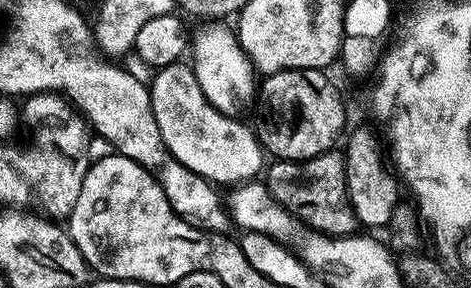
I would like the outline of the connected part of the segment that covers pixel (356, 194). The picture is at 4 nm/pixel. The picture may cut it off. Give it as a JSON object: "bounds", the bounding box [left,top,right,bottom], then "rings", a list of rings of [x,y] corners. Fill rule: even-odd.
{"bounds":[342,127,401,227],"rings":[[[360,127],[350,135],[347,136],[348,148],[342,151],[348,182],[348,202],[363,226],[365,223],[368,227],[384,227],[387,223],[391,224],[397,214],[396,202],[400,199],[401,184],[386,158],[385,144],[384,147],[380,144],[379,137],[370,128]]]}

